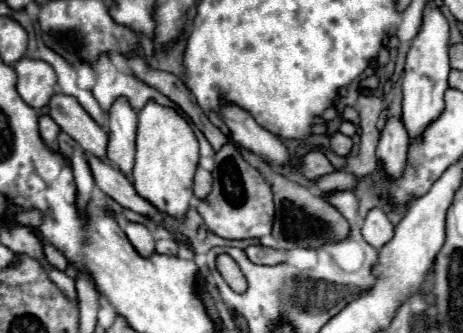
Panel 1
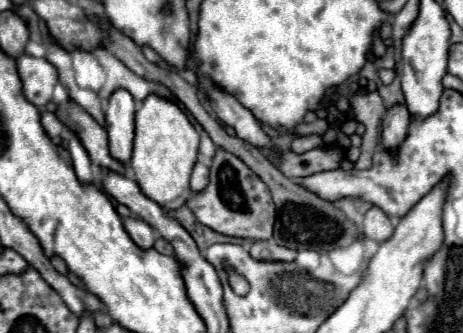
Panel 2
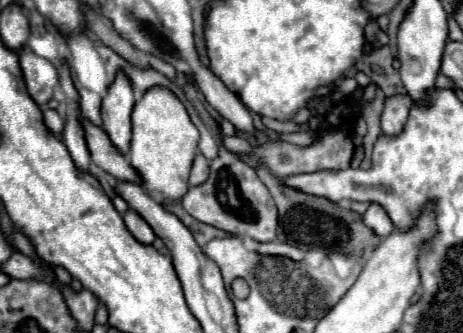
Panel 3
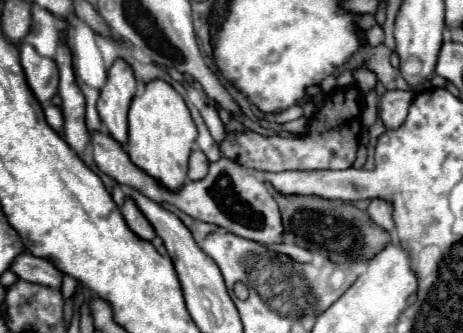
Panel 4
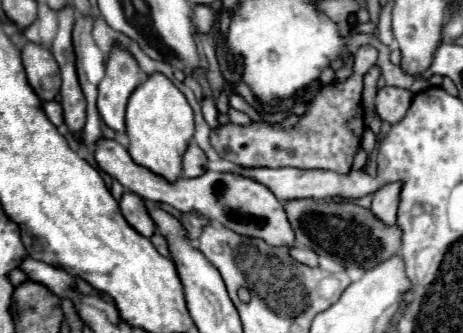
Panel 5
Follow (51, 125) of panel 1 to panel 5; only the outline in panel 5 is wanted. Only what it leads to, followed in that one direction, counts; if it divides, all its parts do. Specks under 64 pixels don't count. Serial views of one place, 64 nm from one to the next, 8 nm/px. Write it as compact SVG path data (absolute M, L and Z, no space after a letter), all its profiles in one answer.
M52 100L52 102L44 102L44 112L46 112L46 116L50 118L50 122L52 122L54 126L60 126L60 124L64 122L62 106L60 106L56 100Z

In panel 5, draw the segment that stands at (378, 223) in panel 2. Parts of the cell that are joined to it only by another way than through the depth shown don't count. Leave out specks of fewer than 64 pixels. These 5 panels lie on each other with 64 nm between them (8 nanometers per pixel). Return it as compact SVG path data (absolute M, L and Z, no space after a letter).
M392 182L392 184L384 184L384 188L380 188L374 194L372 200L372 212L374 216L378 216L384 224L396 224L396 216L398 216L398 198L400 198L400 182Z

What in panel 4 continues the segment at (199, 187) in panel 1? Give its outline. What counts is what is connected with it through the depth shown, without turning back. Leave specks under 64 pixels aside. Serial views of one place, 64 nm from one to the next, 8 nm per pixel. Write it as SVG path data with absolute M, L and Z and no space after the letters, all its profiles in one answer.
M192 150L190 160L188 160L188 180L202 180L208 172L208 158L204 156L202 150Z

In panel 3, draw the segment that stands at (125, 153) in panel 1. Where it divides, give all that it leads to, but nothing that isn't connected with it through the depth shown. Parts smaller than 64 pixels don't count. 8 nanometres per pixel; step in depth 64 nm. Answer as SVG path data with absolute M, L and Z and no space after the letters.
M118 70L114 82L106 90L106 96L102 98L100 114L102 114L104 130L108 132L112 144L122 154L130 148L132 108L134 108L134 88L132 84L128 84L128 76L124 76L124 72Z

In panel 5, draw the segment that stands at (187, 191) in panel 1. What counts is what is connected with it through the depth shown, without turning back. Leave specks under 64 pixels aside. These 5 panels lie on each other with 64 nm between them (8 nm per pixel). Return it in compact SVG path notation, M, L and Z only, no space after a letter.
M160 72L150 74L128 98L126 134L130 140L130 156L148 170L176 180L182 176L182 154L194 136L194 112L186 96Z

